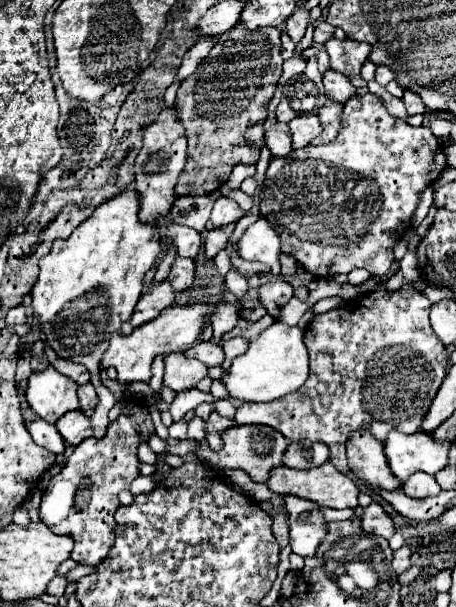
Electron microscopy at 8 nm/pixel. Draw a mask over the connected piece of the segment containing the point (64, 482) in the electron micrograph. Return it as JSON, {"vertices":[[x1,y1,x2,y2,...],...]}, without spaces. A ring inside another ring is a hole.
{"vertices":[[134,402,132,414,120,414,114,422,110,422,104,438,82,440,60,474,52,476,42,494,40,520,56,534,70,534,74,538,72,560,80,564,98,564,108,556,116,536,114,514,120,506,118,492,128,488,130,482,140,476,140,458,136,456,136,450,142,442,148,442,152,434,154,424,146,406,142,402]]}

